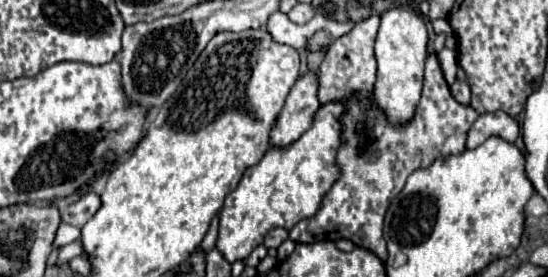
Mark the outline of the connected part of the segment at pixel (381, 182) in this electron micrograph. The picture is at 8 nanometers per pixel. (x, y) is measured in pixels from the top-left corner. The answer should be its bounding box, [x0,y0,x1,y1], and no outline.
[289,17,479,261]

